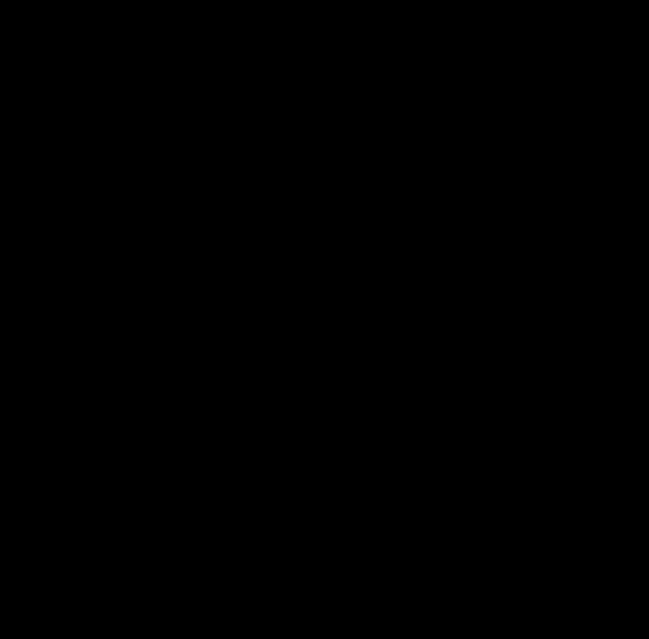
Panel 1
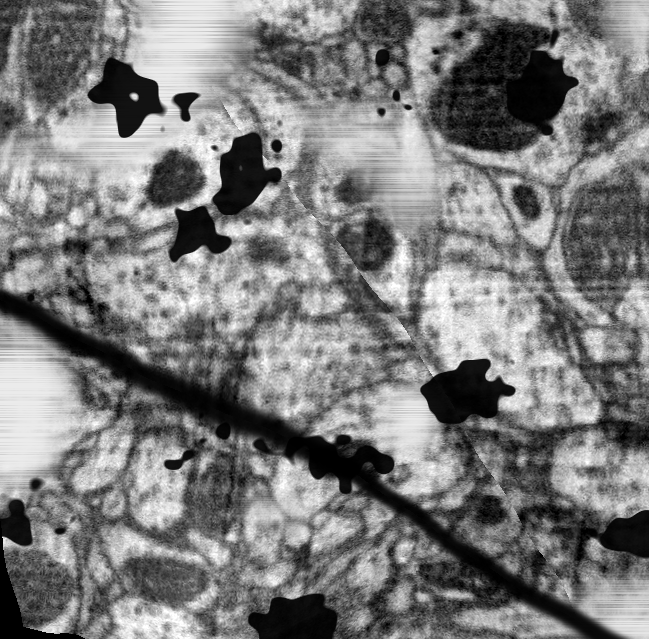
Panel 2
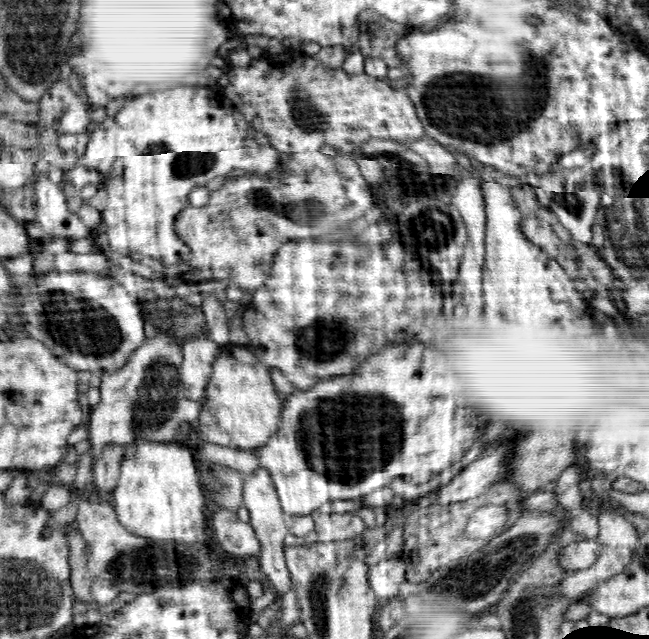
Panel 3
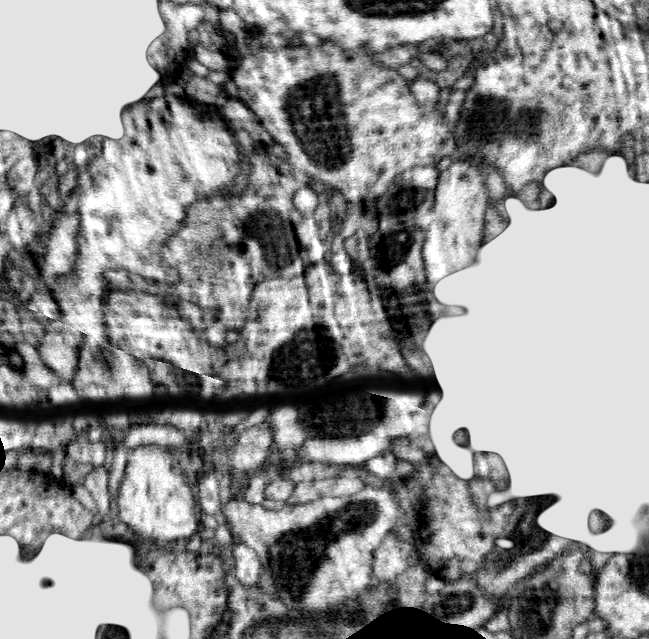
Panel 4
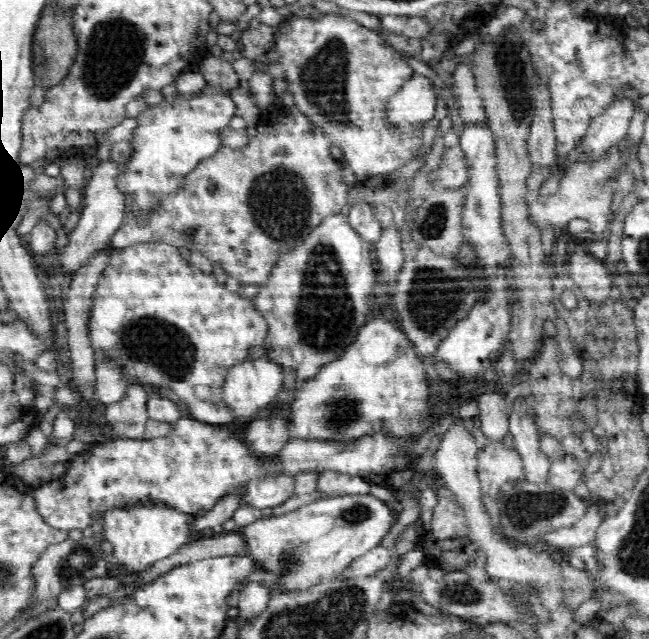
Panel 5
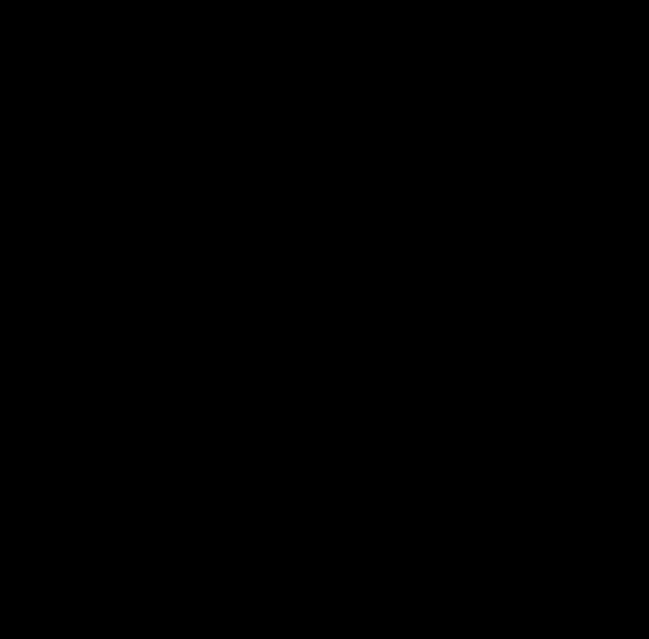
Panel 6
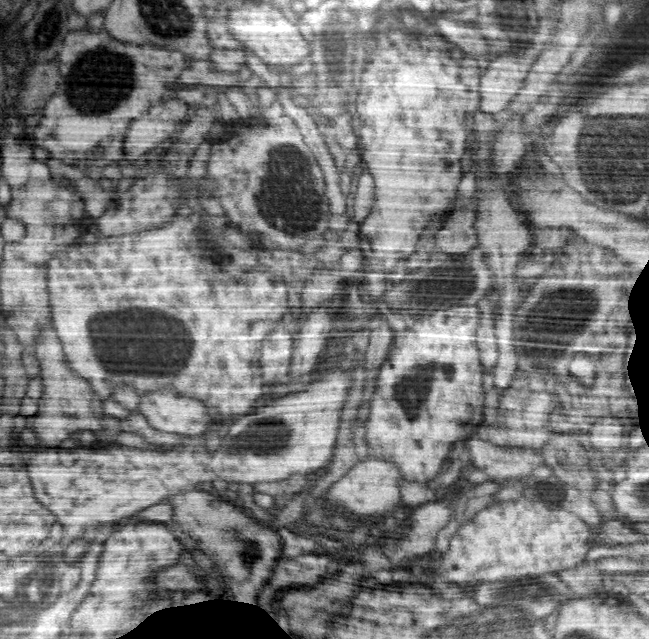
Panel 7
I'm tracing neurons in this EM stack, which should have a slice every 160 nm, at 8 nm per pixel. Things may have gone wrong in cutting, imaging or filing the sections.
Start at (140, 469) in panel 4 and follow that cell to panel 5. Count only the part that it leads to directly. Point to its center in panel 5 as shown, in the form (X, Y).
(143, 535)

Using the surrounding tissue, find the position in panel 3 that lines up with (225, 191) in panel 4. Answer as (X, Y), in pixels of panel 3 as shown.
(244, 159)

